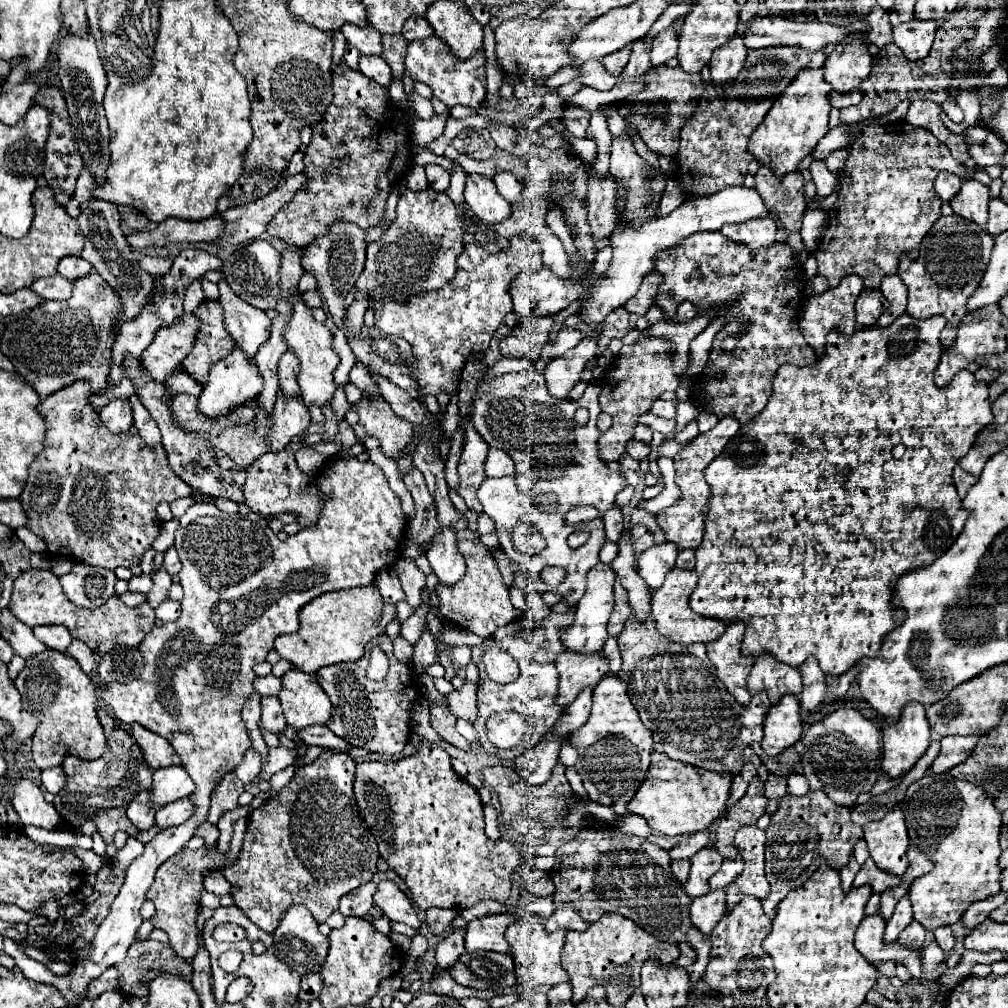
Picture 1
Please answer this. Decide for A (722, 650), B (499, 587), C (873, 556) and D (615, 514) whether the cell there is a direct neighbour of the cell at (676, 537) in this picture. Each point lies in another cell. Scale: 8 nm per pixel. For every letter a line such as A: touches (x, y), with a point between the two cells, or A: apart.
A: apart
B: apart
C: touches (709, 486)
D: apart

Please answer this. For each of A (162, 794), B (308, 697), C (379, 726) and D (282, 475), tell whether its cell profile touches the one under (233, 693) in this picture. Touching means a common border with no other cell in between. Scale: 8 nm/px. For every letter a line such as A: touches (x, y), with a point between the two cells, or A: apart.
A: touches (189, 776)
B: apart
C: apart
D: touches (320, 504)

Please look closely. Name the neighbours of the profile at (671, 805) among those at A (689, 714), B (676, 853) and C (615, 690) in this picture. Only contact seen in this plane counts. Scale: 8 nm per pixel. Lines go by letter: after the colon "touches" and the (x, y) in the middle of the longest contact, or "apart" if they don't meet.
A: touches (692, 764)
B: touches (694, 833)
C: touches (641, 783)

